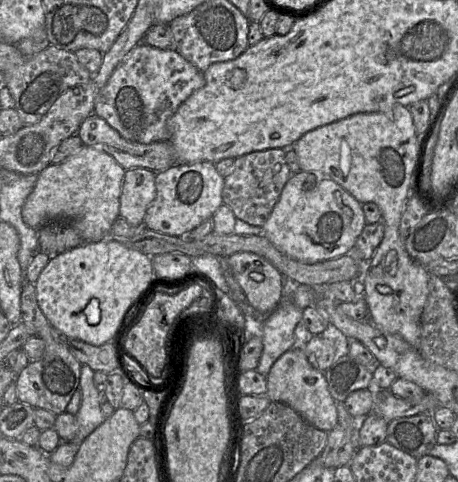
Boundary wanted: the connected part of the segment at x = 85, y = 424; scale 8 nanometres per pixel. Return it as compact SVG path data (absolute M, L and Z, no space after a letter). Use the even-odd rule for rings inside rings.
M87 365L81 366L79 386L82 392L79 411L76 413L77 433L74 440L67 440L80 444L100 424L105 421L100 408L101 394L94 383L94 370Z

